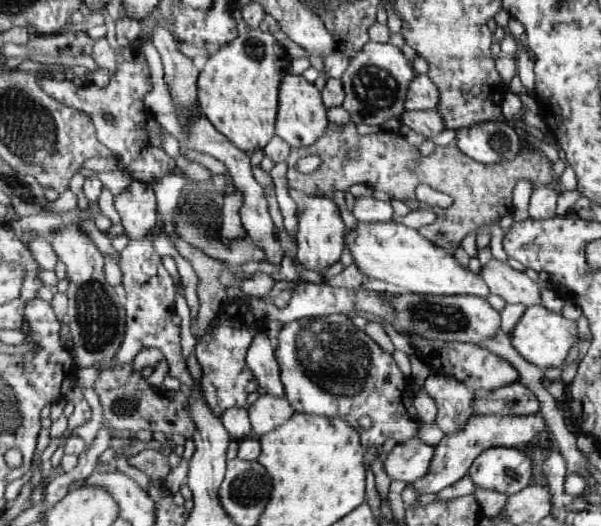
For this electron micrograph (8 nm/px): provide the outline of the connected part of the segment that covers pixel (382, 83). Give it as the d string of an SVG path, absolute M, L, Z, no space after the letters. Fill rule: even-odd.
M366 43L351 59L345 75L341 78L345 93L342 103L355 124L379 125L392 119L399 119L406 110L408 87L415 77L413 65L406 60L401 49L388 43Z

